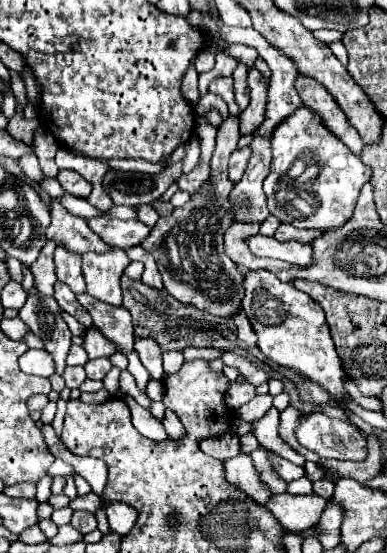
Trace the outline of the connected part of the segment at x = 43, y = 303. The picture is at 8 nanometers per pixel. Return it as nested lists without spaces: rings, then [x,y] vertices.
[[[29,296],[25,306],[19,310],[19,318],[29,326],[33,334],[37,334],[45,350],[53,356],[57,372],[65,370],[65,358],[71,346],[71,332],[61,320],[61,308],[53,296]]]

